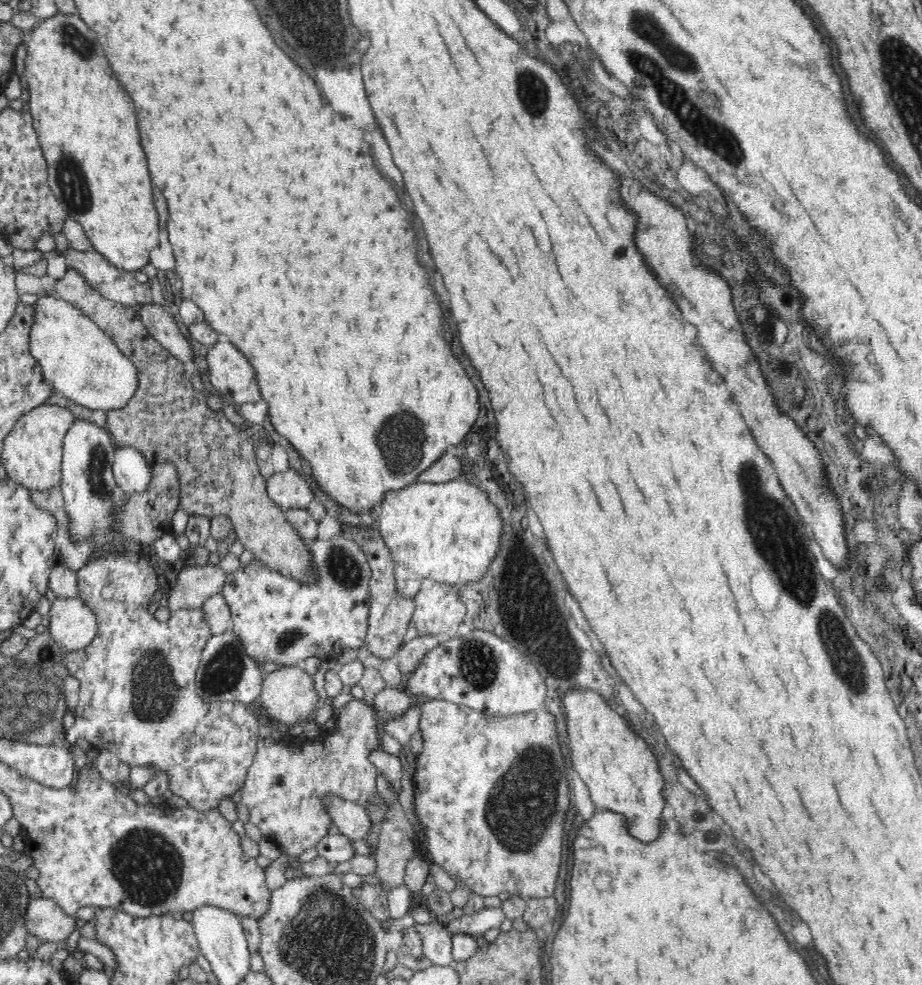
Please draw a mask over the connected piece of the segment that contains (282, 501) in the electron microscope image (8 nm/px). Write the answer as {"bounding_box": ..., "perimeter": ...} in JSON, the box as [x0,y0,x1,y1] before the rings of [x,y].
{"bounding_box":[266,467,314,510],"perimeter":[[[291,467],[267,477],[266,492],[283,510],[306,509],[314,500],[314,492],[306,478]]]}

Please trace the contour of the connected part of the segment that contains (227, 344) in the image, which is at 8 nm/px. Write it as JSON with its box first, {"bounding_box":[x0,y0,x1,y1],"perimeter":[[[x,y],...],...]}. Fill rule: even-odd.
{"bounding_box":[206,335,262,405],"perimeter":[[[218,335],[218,342],[209,348],[206,361],[209,382],[225,399],[240,405],[262,401],[254,368],[226,335]]]}

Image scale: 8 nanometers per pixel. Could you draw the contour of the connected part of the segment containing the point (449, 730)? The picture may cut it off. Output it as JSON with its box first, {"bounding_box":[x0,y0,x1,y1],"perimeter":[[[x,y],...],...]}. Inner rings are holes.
{"bounding_box":[413,699,571,900],"perimeter":[[[430,699],[421,703],[419,709],[419,730],[422,732],[423,751],[417,759],[413,779],[415,782],[416,813],[425,828],[422,832],[415,828],[417,854],[424,855],[428,863],[436,862],[451,878],[459,878],[460,882],[465,884],[465,888],[470,888],[471,891],[482,897],[498,896],[502,892],[508,892],[510,896],[518,895],[525,900],[553,896],[556,880],[558,880],[558,870],[560,870],[564,820],[566,820],[566,812],[568,812],[568,802],[571,800],[568,778],[566,778],[567,751],[558,740],[556,729],[560,727],[557,726],[554,716],[544,708],[538,708],[536,711],[526,714],[496,717],[472,710],[464,705],[438,699]]]}

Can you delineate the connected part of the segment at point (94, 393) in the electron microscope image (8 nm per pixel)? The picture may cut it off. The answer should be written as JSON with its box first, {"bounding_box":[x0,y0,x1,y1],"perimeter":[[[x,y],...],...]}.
{"bounding_box":[27,296,138,413],"perimeter":[[[56,296],[39,298],[34,306],[35,320],[27,341],[28,354],[32,354],[38,360],[44,381],[54,387],[56,394],[62,394],[90,410],[103,410],[106,413],[108,410],[124,408],[138,388],[138,371],[119,350],[119,344],[114,343],[112,338],[90,321],[77,306]]]}

